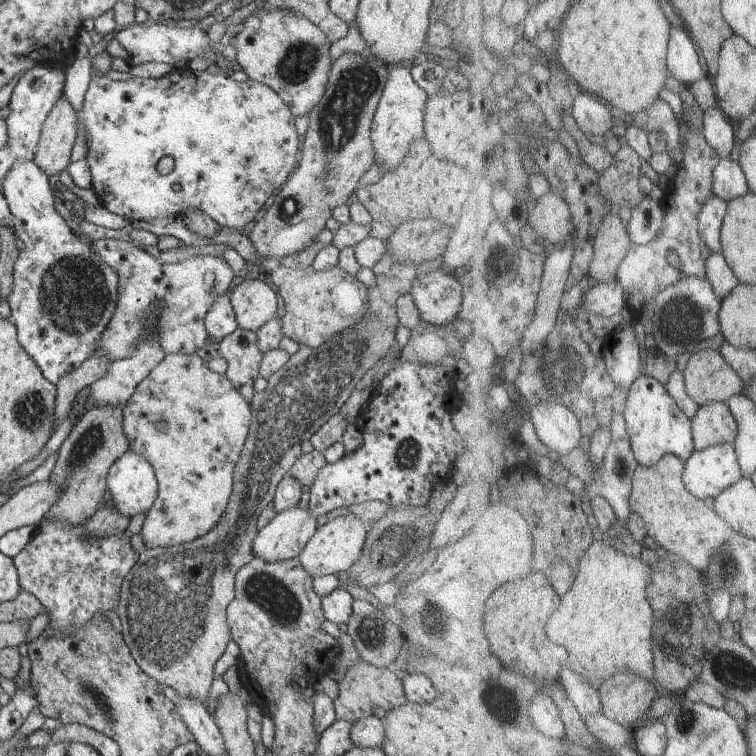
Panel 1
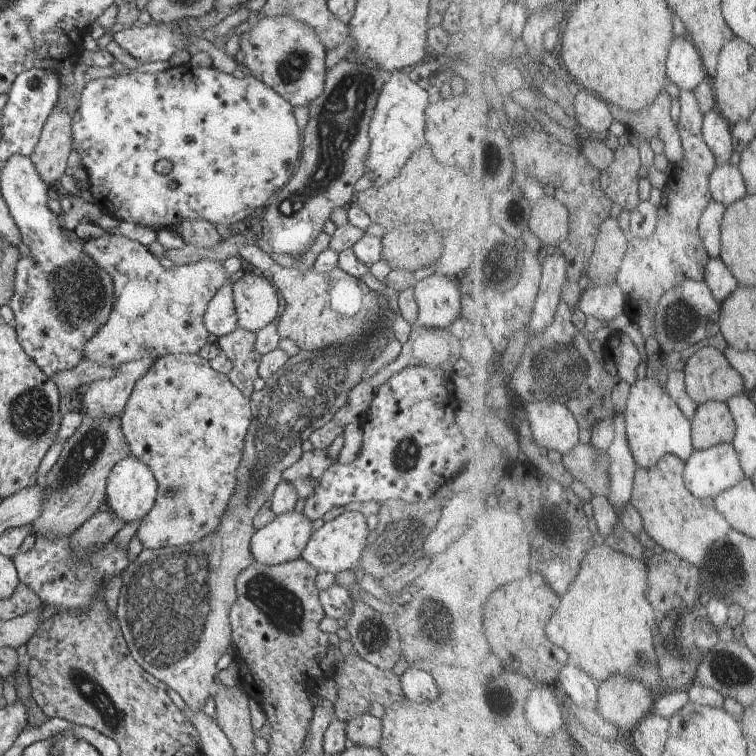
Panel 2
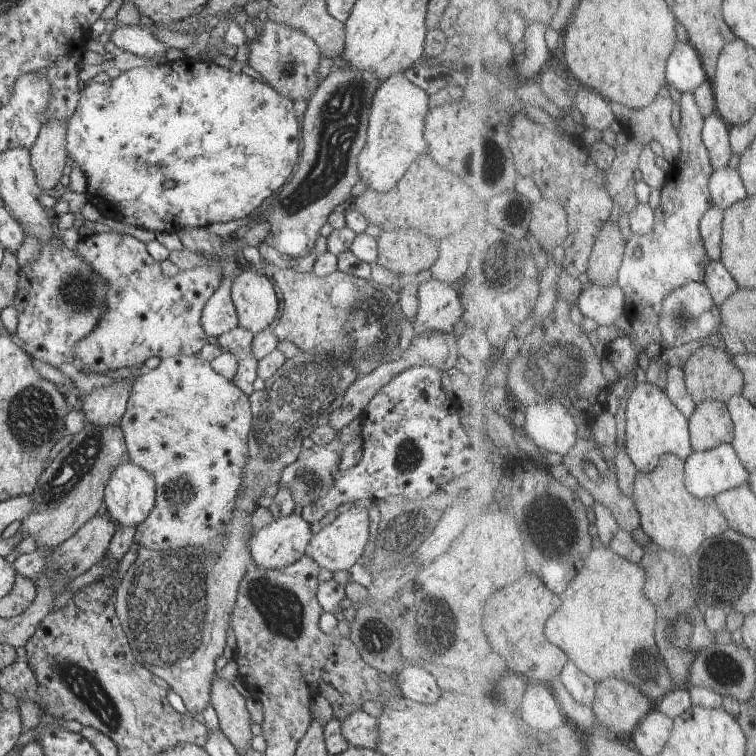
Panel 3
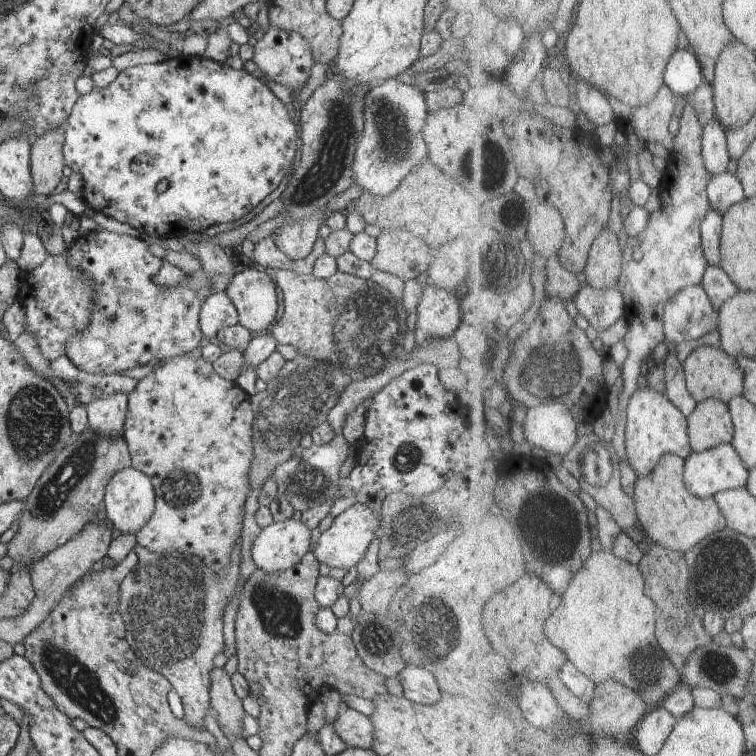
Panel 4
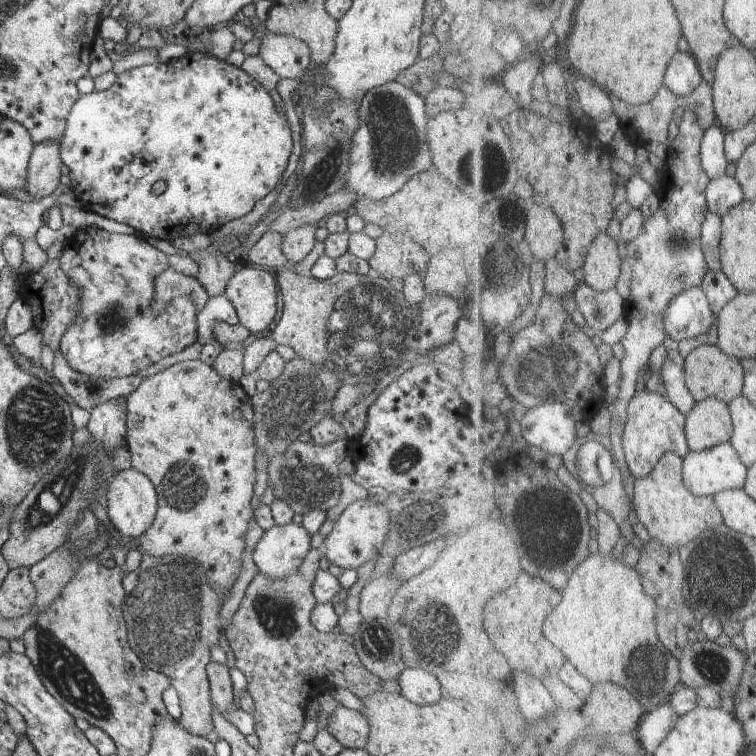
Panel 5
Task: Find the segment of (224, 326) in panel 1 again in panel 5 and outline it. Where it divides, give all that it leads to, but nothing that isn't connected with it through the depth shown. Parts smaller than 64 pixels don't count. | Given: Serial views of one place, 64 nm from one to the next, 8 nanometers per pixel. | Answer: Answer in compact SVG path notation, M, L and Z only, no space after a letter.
M226 295L209 297L204 308L197 313L196 332L198 344L205 345L210 340L216 340L214 326L216 322L238 325L240 320L234 305Z

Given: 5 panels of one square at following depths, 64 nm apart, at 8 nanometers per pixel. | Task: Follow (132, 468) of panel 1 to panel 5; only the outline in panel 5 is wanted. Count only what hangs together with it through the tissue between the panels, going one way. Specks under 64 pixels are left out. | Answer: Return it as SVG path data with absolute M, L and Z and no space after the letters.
M130 468L120 472L112 480L105 505L110 522L116 530L122 532L124 539L136 538L152 526L158 510L158 498L154 485L144 476L144 473Z

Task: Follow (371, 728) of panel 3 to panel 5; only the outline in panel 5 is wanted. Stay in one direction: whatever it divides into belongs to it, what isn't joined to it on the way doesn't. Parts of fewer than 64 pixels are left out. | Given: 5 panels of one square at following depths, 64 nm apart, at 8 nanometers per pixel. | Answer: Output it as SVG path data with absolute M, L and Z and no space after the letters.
M338 705L326 721L326 730L344 749L365 749L370 727L360 711Z

